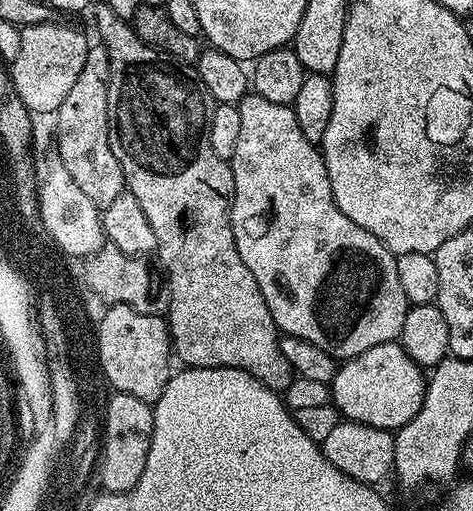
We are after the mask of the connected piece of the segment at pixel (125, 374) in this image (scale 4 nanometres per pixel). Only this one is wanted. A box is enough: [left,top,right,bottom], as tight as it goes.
[97,303,172,405]

